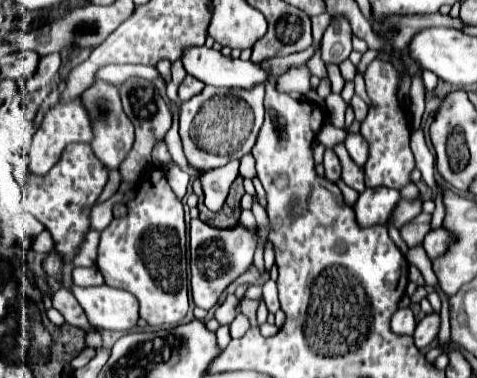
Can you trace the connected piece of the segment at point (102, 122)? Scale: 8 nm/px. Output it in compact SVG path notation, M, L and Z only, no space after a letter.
M95 81L85 93L83 93L83 101L85 107L89 111L91 123L93 123L93 131L95 131L95 139L91 141L91 147L95 151L95 155L109 167L115 169L119 167L125 157L129 155L133 141L135 141L135 129L129 121L129 117L123 113L121 109L121 99L119 99L119 91L115 85L105 83L105 81Z

